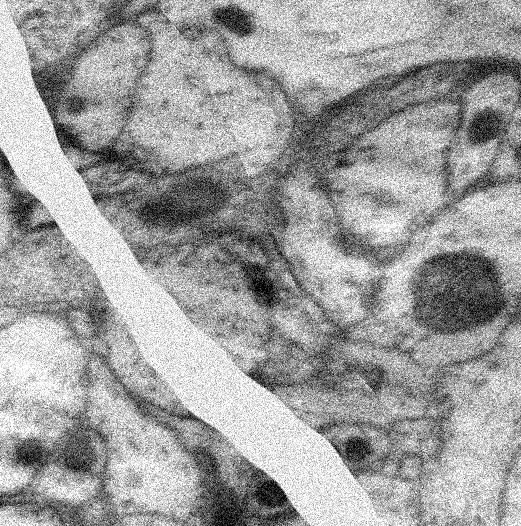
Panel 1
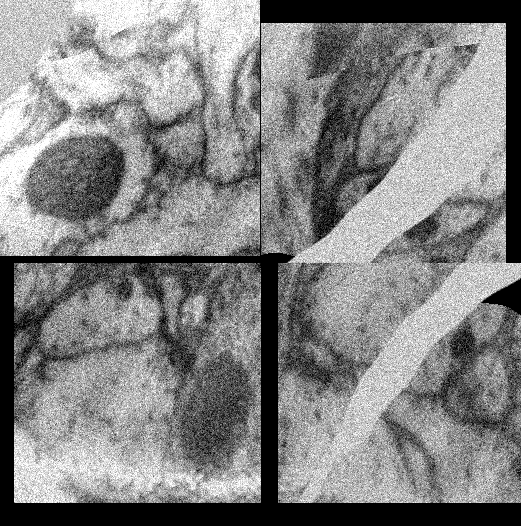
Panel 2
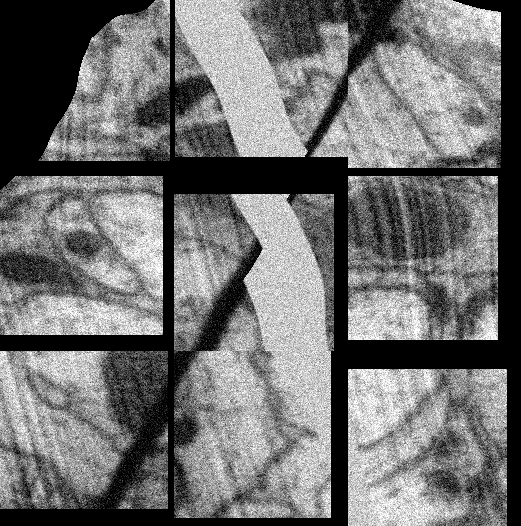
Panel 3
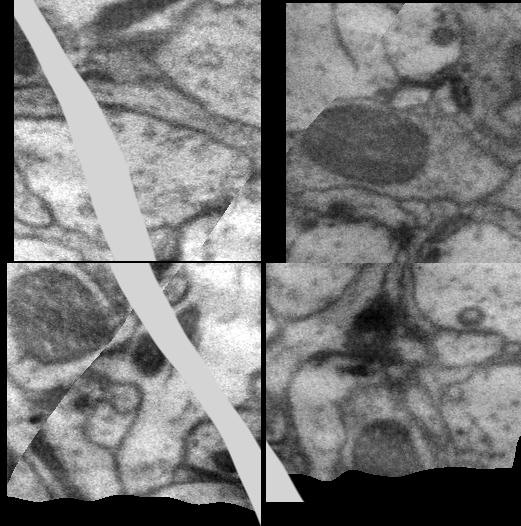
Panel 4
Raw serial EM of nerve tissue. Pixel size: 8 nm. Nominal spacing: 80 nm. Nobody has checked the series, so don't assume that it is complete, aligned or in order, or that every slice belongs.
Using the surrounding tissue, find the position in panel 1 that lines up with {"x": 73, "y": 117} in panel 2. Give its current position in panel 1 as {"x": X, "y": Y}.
{"x": 384, "y": 283}

